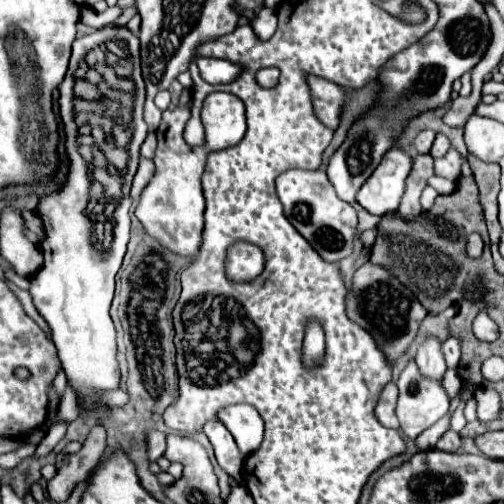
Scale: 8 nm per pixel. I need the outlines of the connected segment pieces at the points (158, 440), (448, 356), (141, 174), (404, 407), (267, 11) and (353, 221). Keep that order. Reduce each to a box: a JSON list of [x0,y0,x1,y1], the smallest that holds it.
[[149,432,165,460],[443,336,461,368],[131,158,155,202],[397,358,449,440],[249,6,277,42],[277,170,357,262]]

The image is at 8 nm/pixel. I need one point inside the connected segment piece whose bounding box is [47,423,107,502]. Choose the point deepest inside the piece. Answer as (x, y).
(76, 467)

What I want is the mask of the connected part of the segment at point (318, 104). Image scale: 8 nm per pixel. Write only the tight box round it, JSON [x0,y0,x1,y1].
[309,76,347,130]

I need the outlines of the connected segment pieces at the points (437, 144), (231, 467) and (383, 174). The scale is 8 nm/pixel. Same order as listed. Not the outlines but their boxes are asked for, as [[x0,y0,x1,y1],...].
[[429,134,451,156],[203,420,245,482],[357,146,413,216]]

